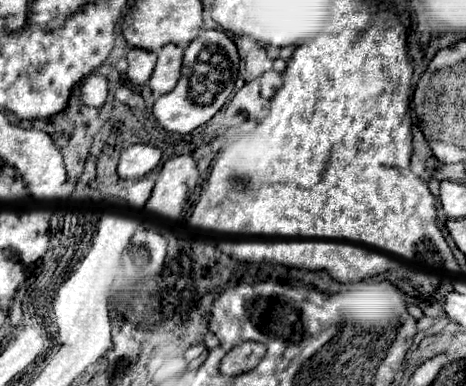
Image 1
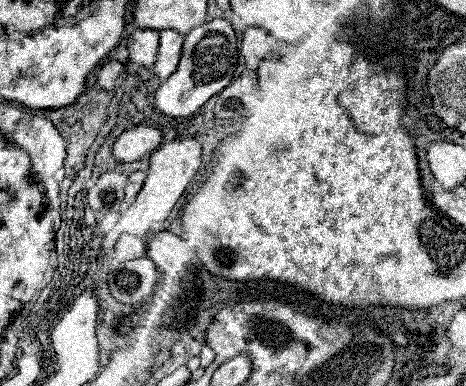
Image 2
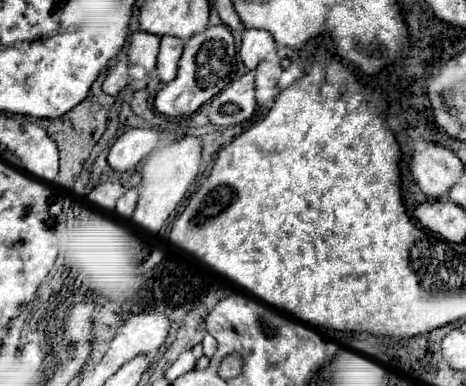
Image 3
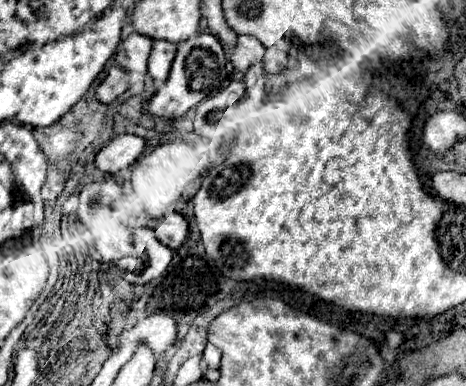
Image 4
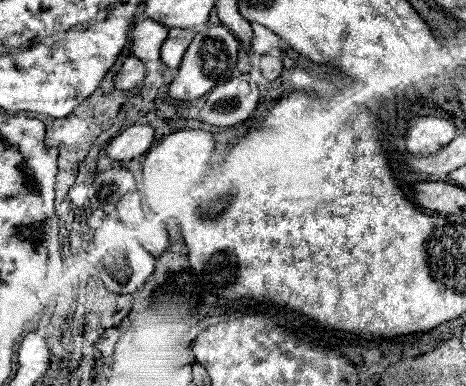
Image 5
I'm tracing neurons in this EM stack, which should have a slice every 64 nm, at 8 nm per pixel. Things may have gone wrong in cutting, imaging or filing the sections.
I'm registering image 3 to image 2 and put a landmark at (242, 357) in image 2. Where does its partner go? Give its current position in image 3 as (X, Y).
(246, 346)

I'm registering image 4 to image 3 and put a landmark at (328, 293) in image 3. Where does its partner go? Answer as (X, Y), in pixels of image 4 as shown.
(349, 268)

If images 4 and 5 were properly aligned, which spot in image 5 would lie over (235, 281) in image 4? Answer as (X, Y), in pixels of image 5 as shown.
(224, 292)

